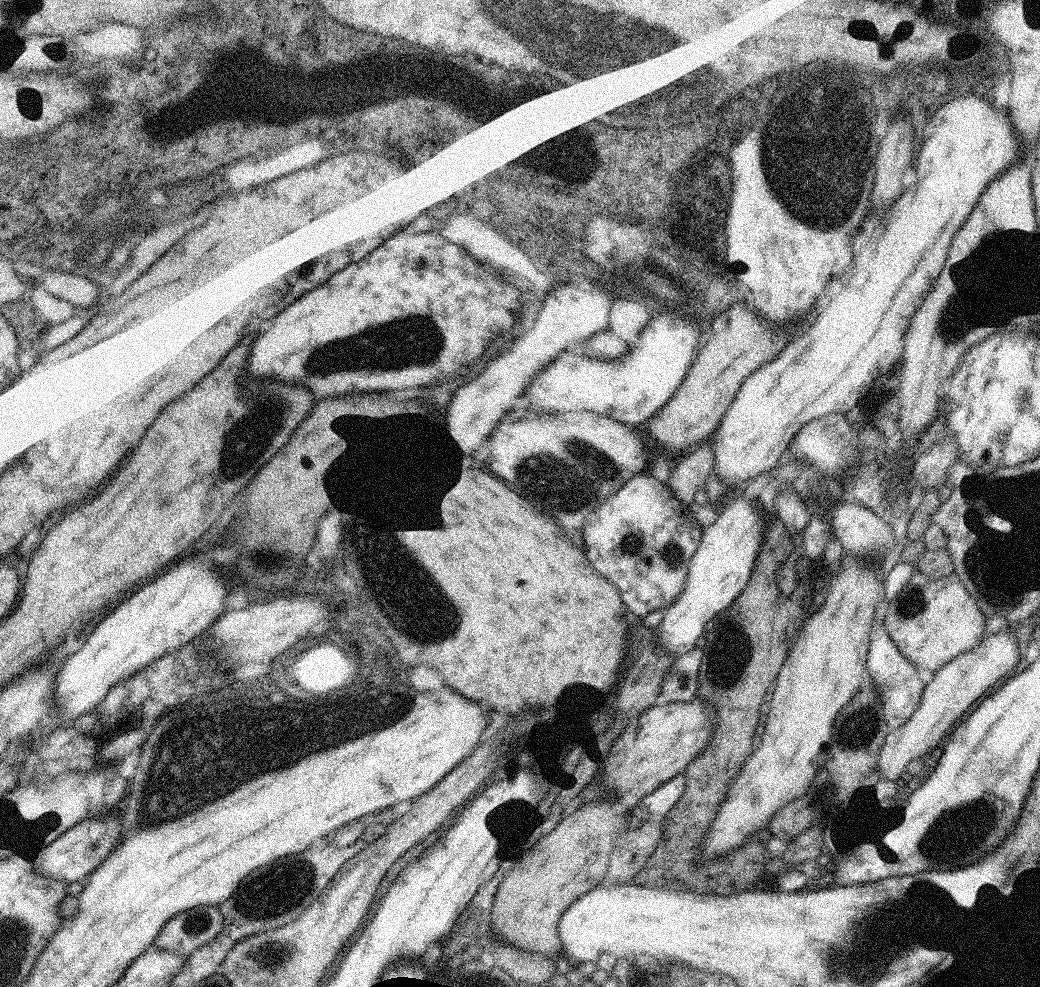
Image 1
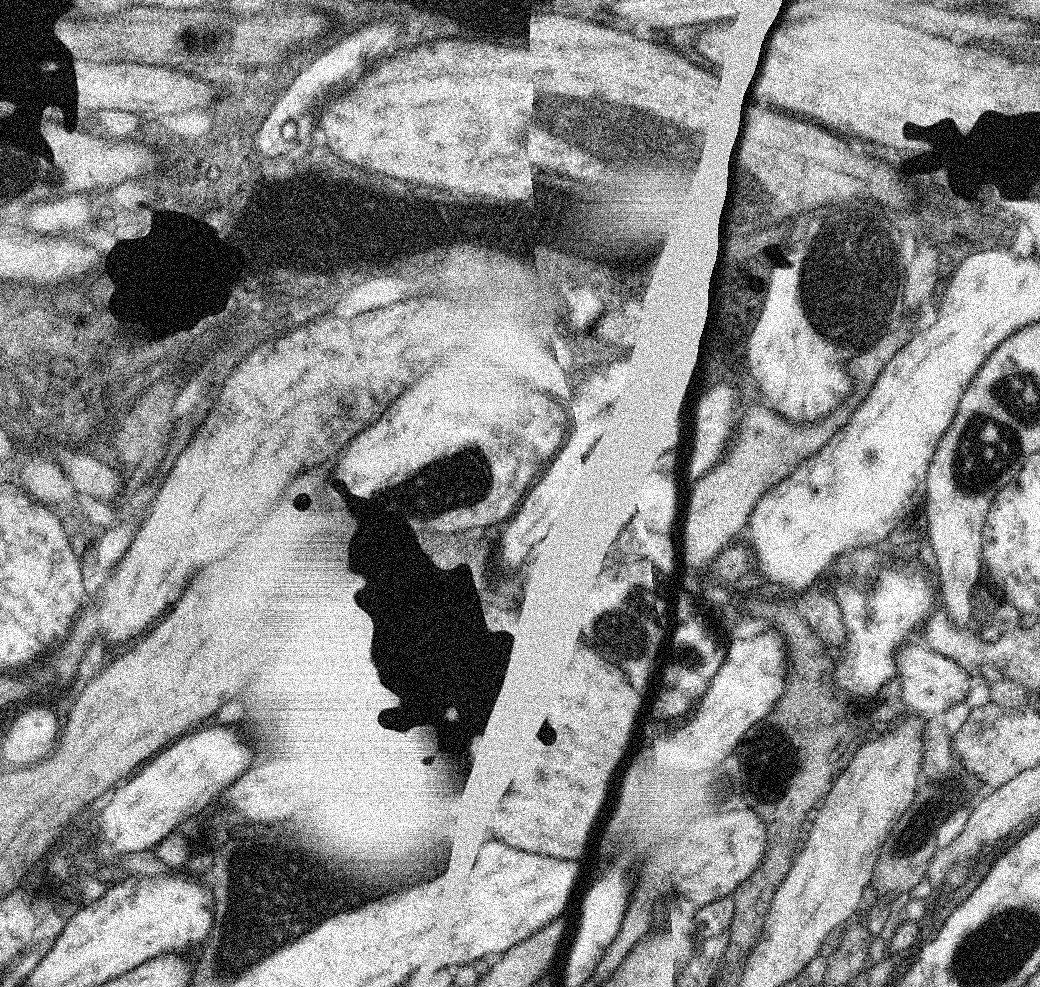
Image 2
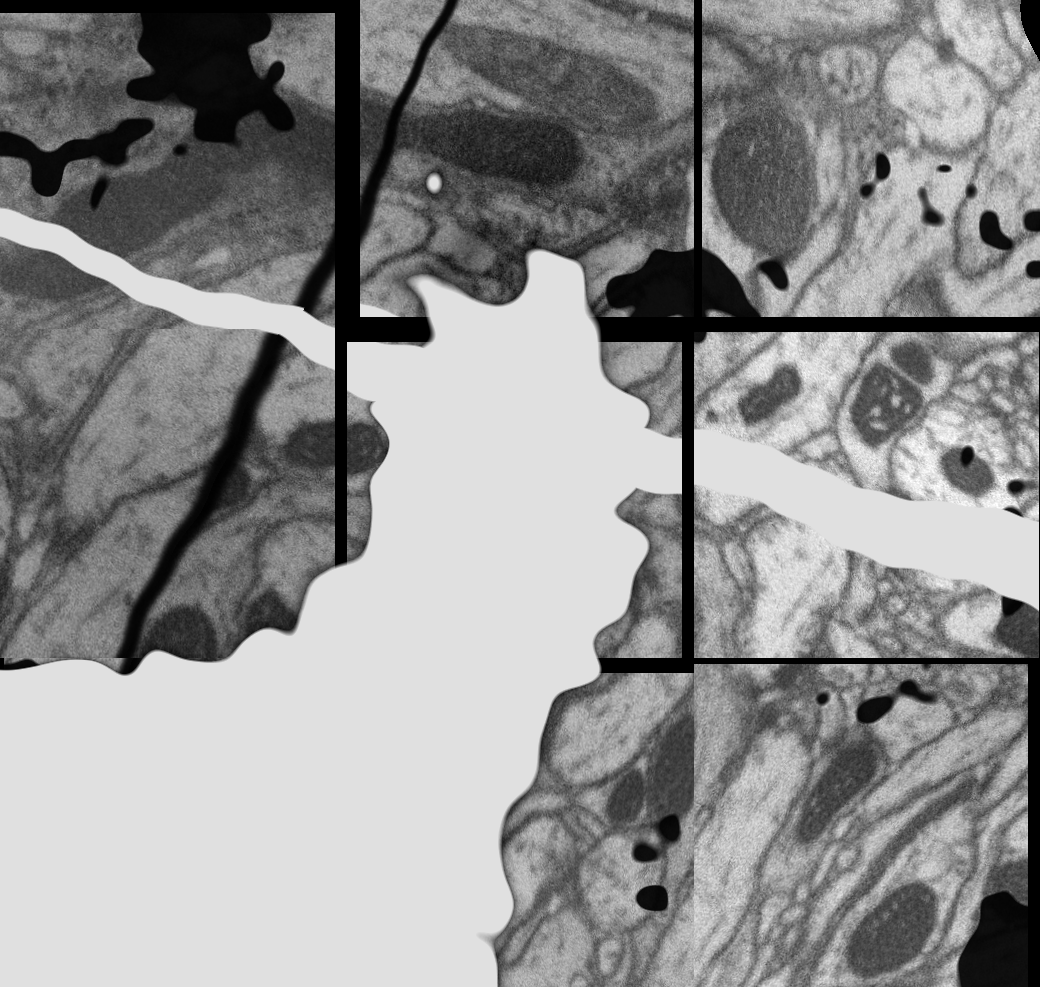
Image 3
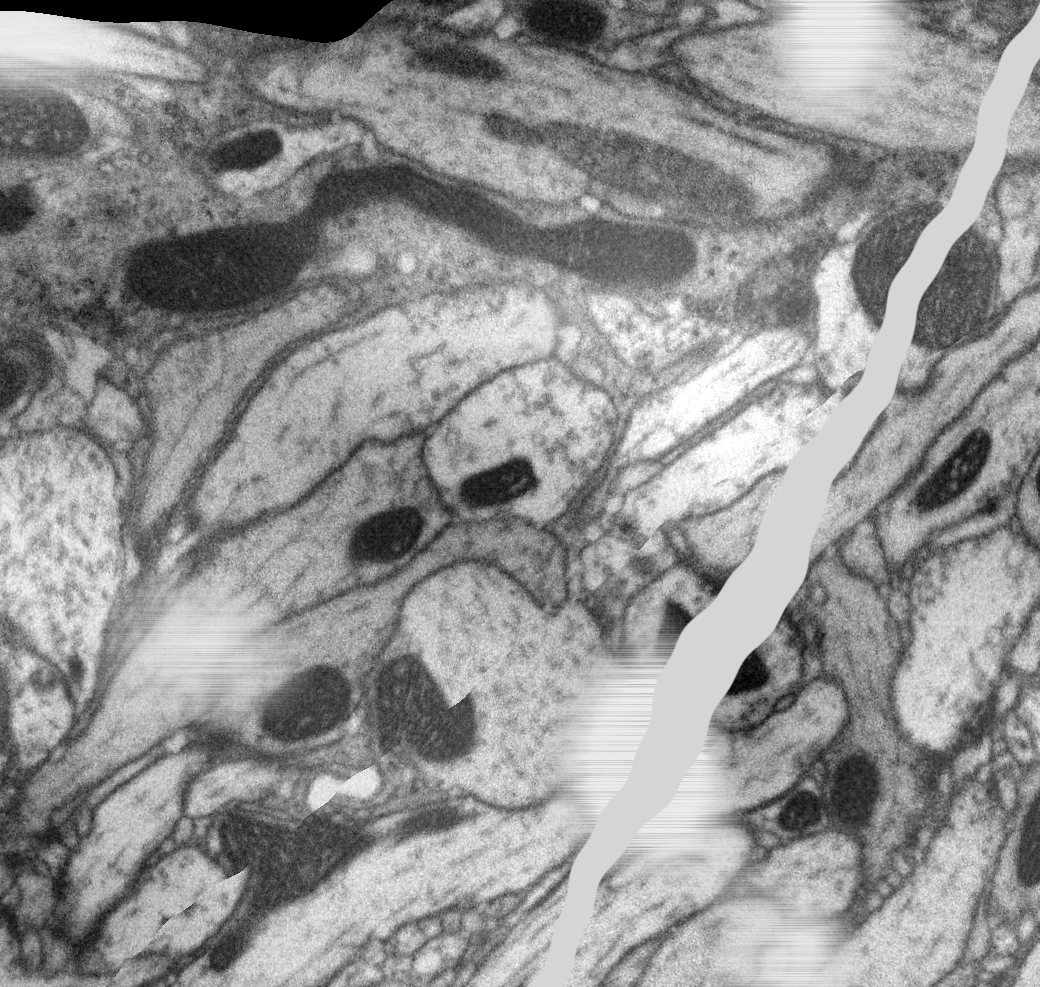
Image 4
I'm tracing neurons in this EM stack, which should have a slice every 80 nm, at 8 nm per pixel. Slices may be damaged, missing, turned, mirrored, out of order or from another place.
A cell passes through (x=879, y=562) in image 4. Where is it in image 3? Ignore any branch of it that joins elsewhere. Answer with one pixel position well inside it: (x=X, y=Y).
(x=662, y=511)

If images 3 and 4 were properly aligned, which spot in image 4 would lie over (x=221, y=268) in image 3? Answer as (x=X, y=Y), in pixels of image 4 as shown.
(x=339, y=318)

